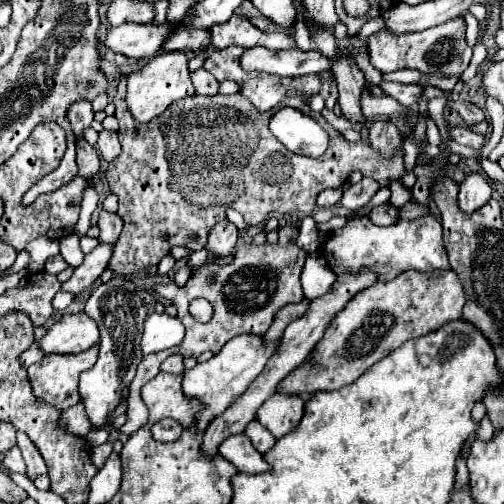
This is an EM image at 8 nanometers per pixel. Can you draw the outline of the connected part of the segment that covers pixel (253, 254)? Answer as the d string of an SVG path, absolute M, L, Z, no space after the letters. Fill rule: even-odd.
M285 226L281 228L279 234L279 242L275 246L271 244L259 244L259 246L251 246L251 244L243 244L241 248L235 250L233 262L219 266L219 264L211 264L207 262L207 266L203 270L199 270L199 274L191 274L191 278L187 280L187 284L181 288L175 282L169 282L167 286L161 284L155 288L157 294L161 294L163 298L171 298L175 308L177 308L177 318L185 324L185 338L179 346L171 348L171 350L163 350L163 352L155 352L149 354L141 360L139 370L135 380L131 382L131 396L129 396L129 408L127 408L127 422L121 426L120 434L131 435L137 428L141 428L145 424L143 414L145 412L145 404L141 402L141 388L145 382L149 382L151 378L155 378L159 374L159 366L163 364L163 360L171 354L181 354L181 356L193 356L197 358L203 352L213 352L217 354L233 336L249 332L249 334L265 334L267 328L273 322L273 316L279 308L283 308L289 302L301 302L303 300L303 290L301 290L301 270L307 258L307 252L301 250L297 246L297 228ZM211 272L211 278L215 278L213 284L205 282L207 274ZM197 296L207 298L213 304L213 320L207 324L199 324L197 320L193 320L193 316L189 314L189 302Z

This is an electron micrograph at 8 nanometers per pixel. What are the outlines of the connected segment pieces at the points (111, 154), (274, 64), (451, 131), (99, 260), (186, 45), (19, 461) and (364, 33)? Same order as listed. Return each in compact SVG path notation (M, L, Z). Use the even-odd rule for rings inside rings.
M103 130L103 132L99 134L97 148L99 148L99 154L101 154L103 160L113 162L113 160L119 156L119 152L121 152L121 146L119 146L119 140L117 140L117 132Z
M255 46L241 56L241 66L249 72L263 70L277 76L305 76L329 72L331 60L319 50L269 50L263 46Z
M447 122L447 134L449 134L449 138L451 140L455 140L457 144L463 144L463 146L469 146L469 148L481 148L481 144L483 144L483 136L479 136L479 134L475 134L475 132L471 132L469 128L465 128L465 126L455 126L455 124L449 124Z
M99 244L91 254L87 254L83 258L83 264L73 270L71 278L61 284L61 290L71 292L75 296L87 292L95 284L95 280L103 274L103 270L111 258L111 250L113 250L111 244Z
M179 26L179 30L175 30L175 34L171 34L171 38L167 38L167 42L163 42L163 52L171 52L171 50L185 50L185 52L205 52L207 46L211 44L211 34L207 30L195 30L195 26Z
M15 446L11 452L5 454L5 466L7 466L9 470L13 470L13 472L21 472L21 474L27 476L27 472L25 472L25 462L23 462L23 456L21 456L21 452L19 452L17 446Z
M381 16L379 18L373 18L373 20L369 20L369 22L365 22L365 26L361 28L361 32L357 34L359 38L369 38L371 34L375 34L375 32L379 32L379 30L383 30L383 20L381 20Z

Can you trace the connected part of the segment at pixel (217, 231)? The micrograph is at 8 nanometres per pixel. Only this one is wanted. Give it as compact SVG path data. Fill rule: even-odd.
M223 220L211 228L209 242L205 248L209 252L215 252L217 256L227 256L235 248L237 238L239 238L239 228L235 224L231 224L229 220Z

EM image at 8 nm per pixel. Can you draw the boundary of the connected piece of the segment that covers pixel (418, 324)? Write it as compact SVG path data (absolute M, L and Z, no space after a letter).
M415 270L399 274L391 282L377 282L361 290L347 306L329 322L317 348L277 386L281 394L313 394L319 390L339 390L355 382L367 368L399 348L405 340L425 336L443 324L459 320L465 306L463 286L453 270L421 274Z

